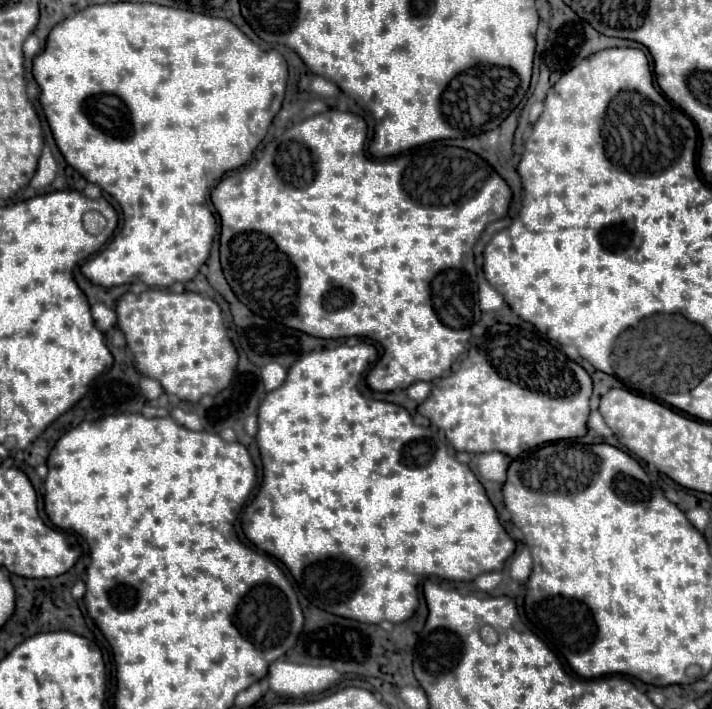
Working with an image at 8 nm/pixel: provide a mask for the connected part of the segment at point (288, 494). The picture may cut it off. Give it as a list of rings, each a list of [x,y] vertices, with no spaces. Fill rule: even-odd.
[[[359,342],[355,346],[337,346],[337,348],[325,348],[319,352],[309,352],[307,356],[299,358],[291,366],[289,376],[283,382],[283,386],[269,392],[267,398],[259,406],[257,444],[261,450],[265,476],[263,476],[259,494],[253,498],[253,502],[245,508],[245,514],[243,514],[245,536],[259,550],[275,556],[289,568],[301,592],[307,596],[311,604],[331,614],[353,618],[367,624],[379,624],[383,620],[389,620],[389,622],[409,620],[415,614],[417,604],[419,604],[417,584],[427,576],[439,576],[443,580],[455,580],[455,582],[469,582],[485,572],[501,570],[505,560],[515,552],[515,542],[509,538],[509,534],[501,526],[497,512],[485,494],[483,484],[475,478],[475,474],[471,472],[467,464],[455,458],[453,450],[451,452],[447,450],[447,440],[435,428],[423,428],[423,426],[413,424],[411,414],[403,406],[381,402],[381,400],[367,400],[365,396],[361,396],[361,392],[357,390],[357,382],[361,380],[363,370],[367,370],[375,360],[377,360],[377,348],[373,344]]]

